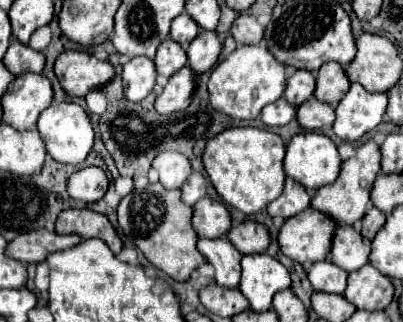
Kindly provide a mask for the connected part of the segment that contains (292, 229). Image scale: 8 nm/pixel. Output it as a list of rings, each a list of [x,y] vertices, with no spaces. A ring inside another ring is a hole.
[[[308,207],[302,213],[284,221],[278,233],[278,245],[286,257],[298,263],[316,263],[328,257],[332,233],[332,219]]]

